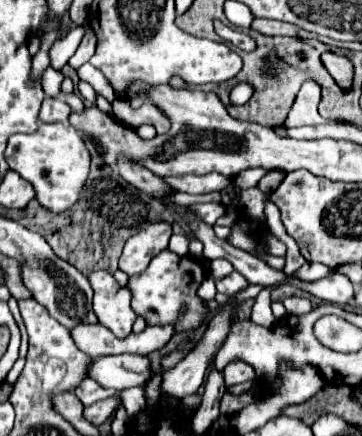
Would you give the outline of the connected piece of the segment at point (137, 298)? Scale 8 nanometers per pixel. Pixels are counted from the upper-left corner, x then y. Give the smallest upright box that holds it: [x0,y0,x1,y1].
[128,249,206,331]

